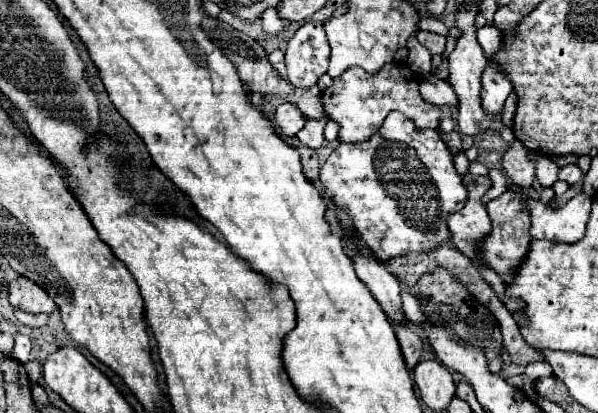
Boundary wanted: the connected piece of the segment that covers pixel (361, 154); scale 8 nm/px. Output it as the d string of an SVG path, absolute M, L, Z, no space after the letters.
M392 111L382 129L362 143L340 143L328 161L320 169L322 185L334 193L336 205L346 205L358 235L370 247L370 251L388 263L394 257L408 255L412 251L430 253L450 239L446 219L464 207L468 191L462 177L454 169L454 157L434 129L418 129L408 117Z

